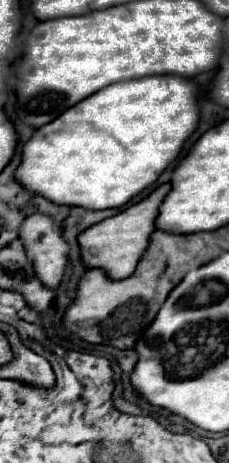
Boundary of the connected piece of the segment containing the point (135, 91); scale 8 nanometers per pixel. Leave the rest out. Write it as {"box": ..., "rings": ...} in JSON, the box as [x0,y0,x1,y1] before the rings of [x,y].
{"box":[16,75,200,211],"rings":[[[150,75],[112,83],[66,109],[48,125],[36,129],[32,139],[24,143],[16,179],[34,193],[60,205],[78,205],[96,211],[122,207],[134,195],[154,185],[162,171],[178,159],[184,143],[200,121],[198,95],[198,85],[178,75]]]}

